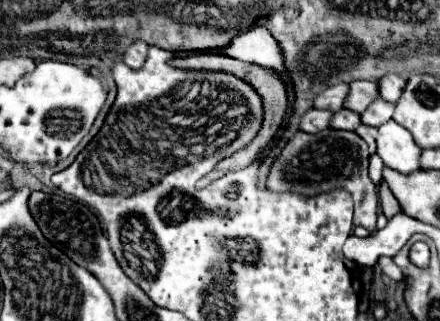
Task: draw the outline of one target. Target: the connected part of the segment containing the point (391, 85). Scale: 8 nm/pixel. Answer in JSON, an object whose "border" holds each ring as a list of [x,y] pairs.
{"border":[[[386,74],[378,80],[378,84],[380,84],[380,98],[388,102],[398,102],[398,98],[402,96],[406,88],[406,78],[396,76],[396,74]]]}

